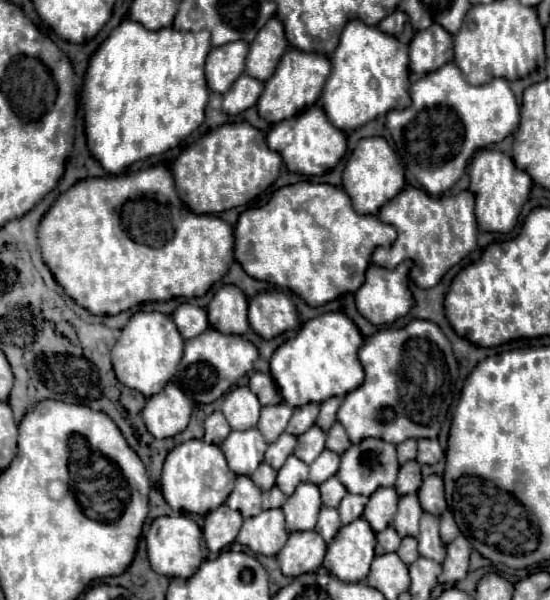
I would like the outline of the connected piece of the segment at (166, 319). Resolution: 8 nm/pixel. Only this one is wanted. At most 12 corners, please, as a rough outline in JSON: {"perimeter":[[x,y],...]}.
{"perimeter":[[136,312],[112,348],[114,374],[146,398],[176,374],[170,316]]}

